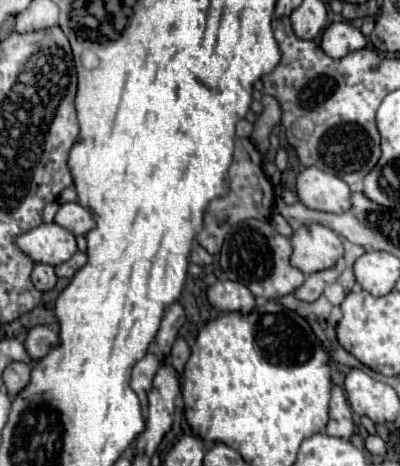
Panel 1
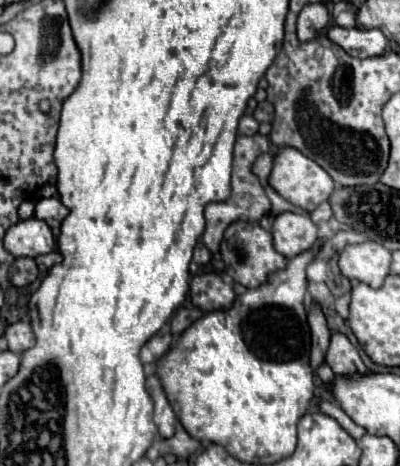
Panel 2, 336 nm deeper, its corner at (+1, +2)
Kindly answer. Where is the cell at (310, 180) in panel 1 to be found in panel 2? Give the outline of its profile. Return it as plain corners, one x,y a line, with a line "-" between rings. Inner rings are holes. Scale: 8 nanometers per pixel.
280,148
278,154
274,156
274,166
272,172
268,176
268,184
288,202
292,202
294,206
312,212
320,202
328,200
330,194
334,192
334,180
328,176
326,170
322,170
314,160
306,158
302,152
298,152
296,148

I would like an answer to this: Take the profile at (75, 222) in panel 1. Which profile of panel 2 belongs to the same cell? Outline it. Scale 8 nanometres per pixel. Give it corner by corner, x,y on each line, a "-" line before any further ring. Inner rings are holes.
52,196
52,198
42,198
36,208
34,208
34,216
38,220
44,220
46,224
50,224
52,228
60,226
62,220
68,216
68,208
60,202
60,198

